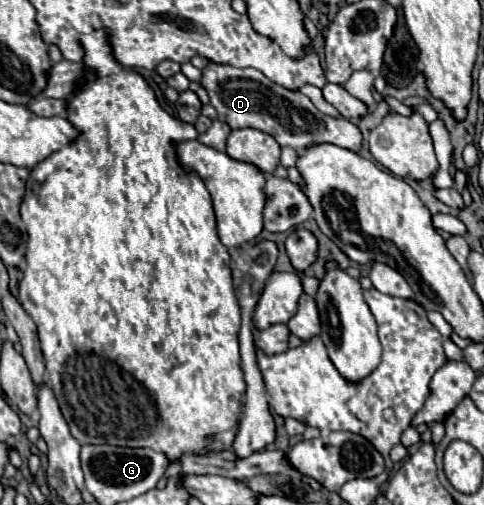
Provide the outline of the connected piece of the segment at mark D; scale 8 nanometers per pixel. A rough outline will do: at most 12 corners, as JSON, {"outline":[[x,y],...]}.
{"outline":[[209,62],[201,84],[219,120],[297,152],[353,152],[353,122],[255,68]]}

